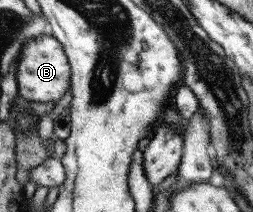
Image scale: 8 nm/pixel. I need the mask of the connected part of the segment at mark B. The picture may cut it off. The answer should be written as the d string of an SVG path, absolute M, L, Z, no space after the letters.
M52 34L37 36L33 40L29 38L29 41L17 68L19 94L30 101L59 102L72 90L71 63L66 50Z

